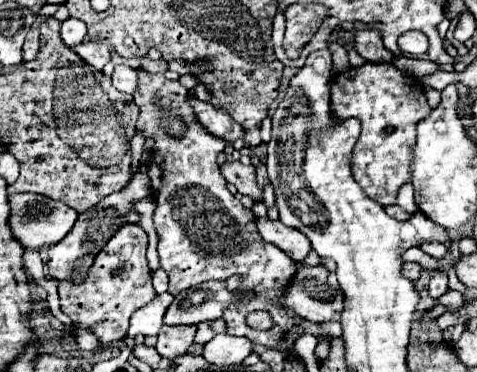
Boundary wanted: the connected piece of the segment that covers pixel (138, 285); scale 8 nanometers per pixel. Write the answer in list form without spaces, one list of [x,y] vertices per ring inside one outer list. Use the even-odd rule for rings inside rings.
[[[125,223],[95,257],[89,277],[83,283],[73,285],[71,281],[59,281],[61,311],[77,325],[91,329],[99,341],[119,341],[127,335],[131,315],[155,299],[151,285],[151,269],[145,257],[147,233],[139,225]]]

